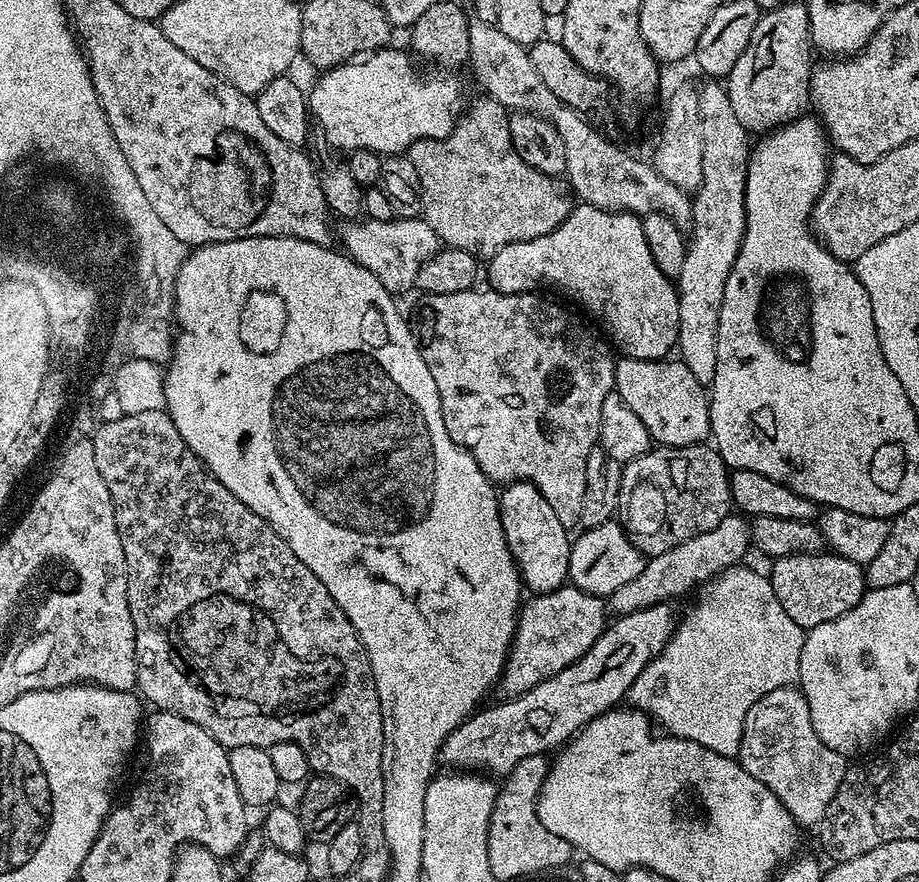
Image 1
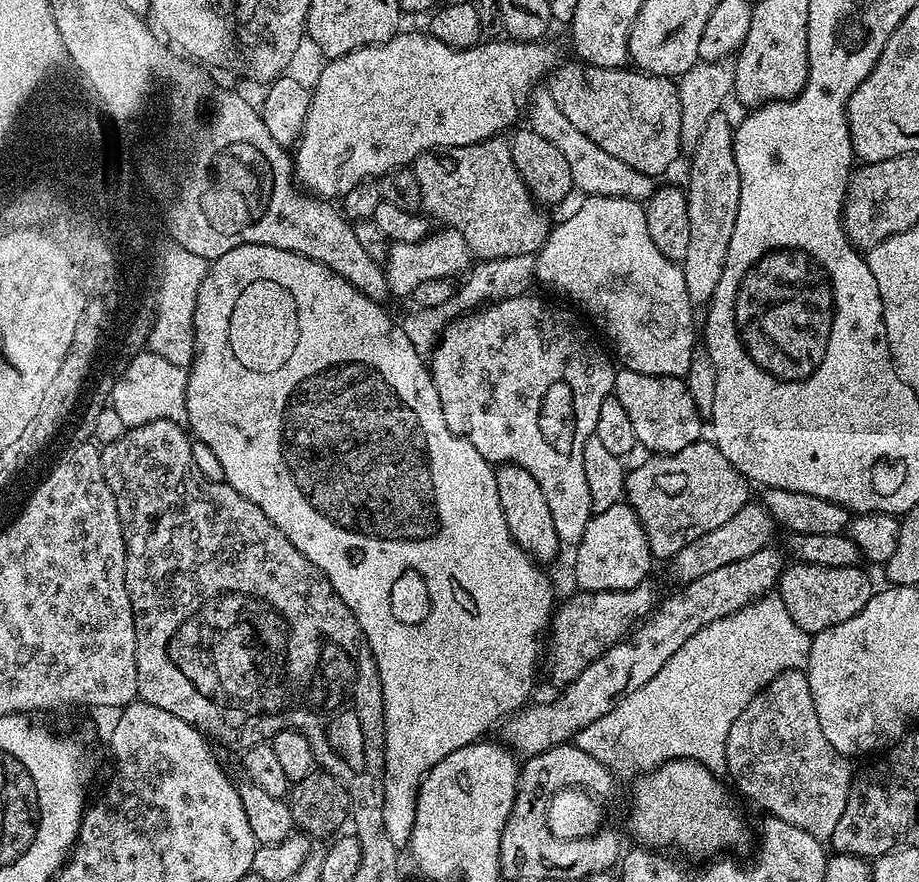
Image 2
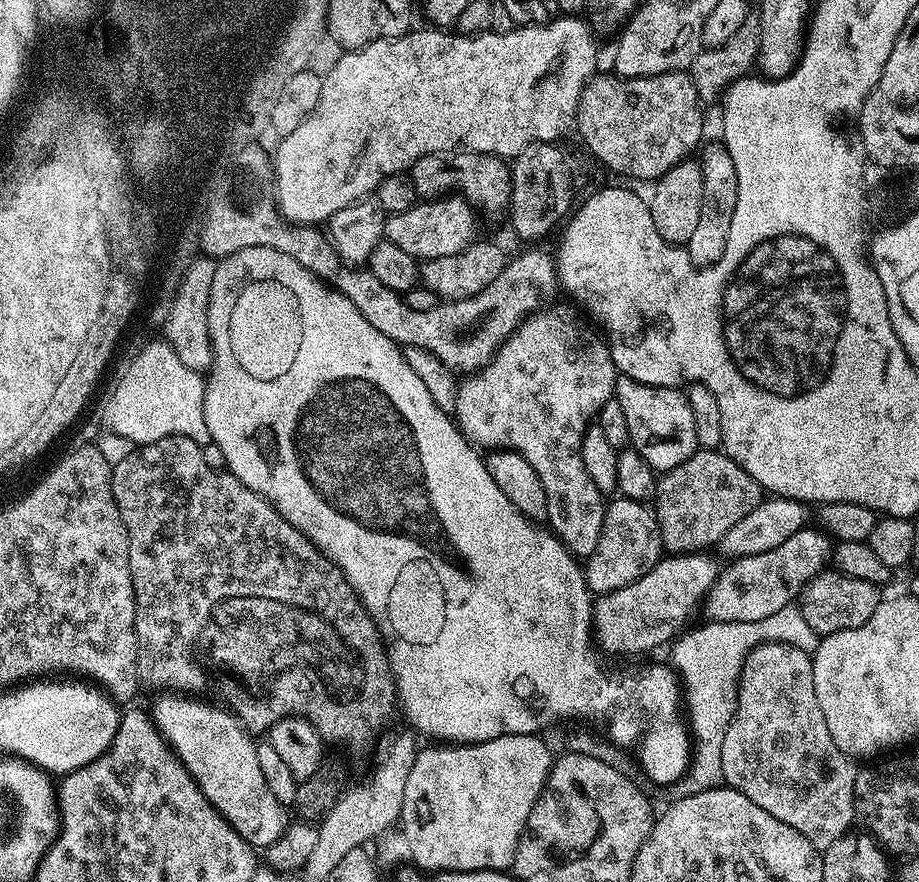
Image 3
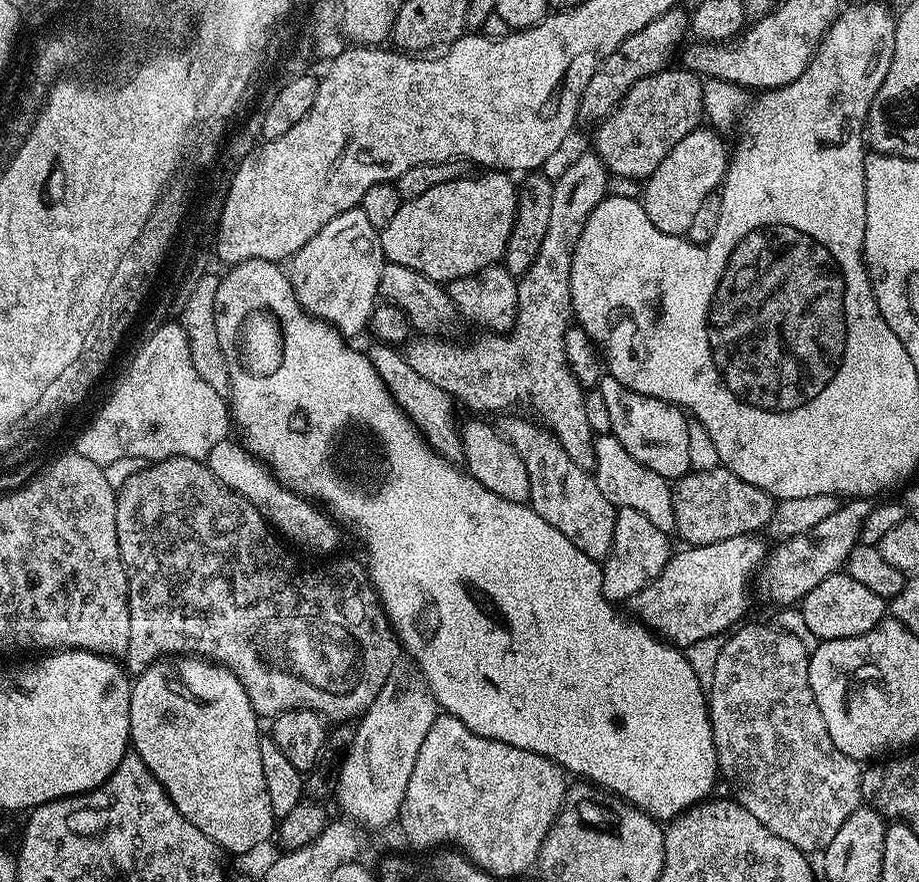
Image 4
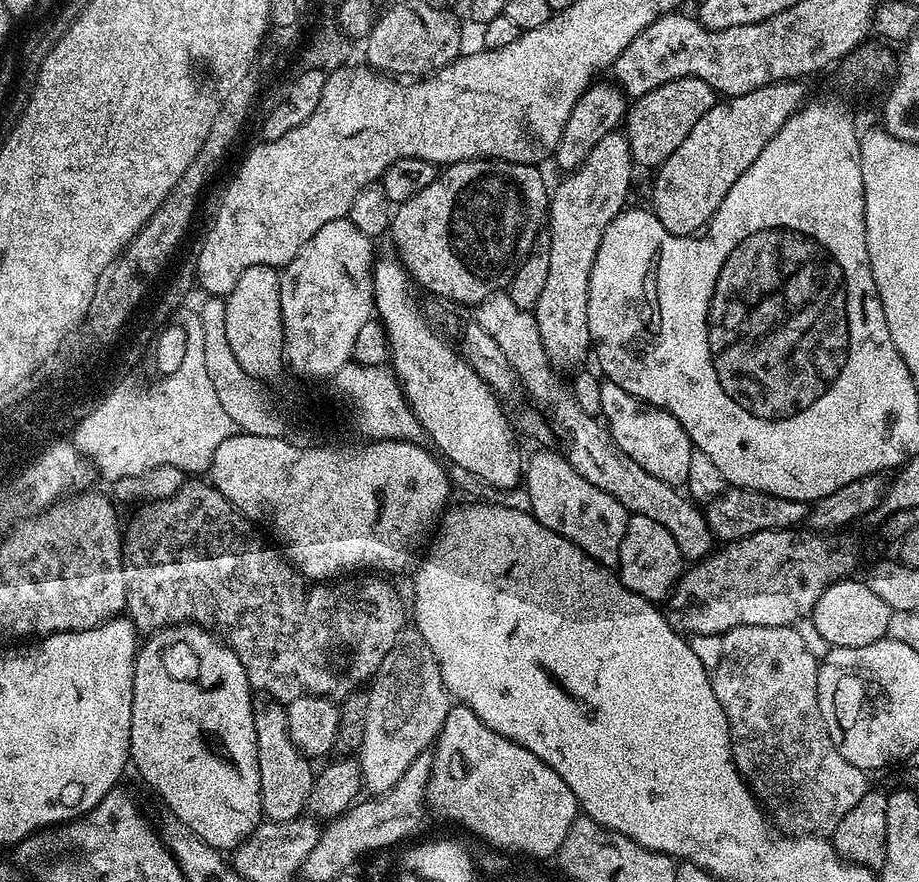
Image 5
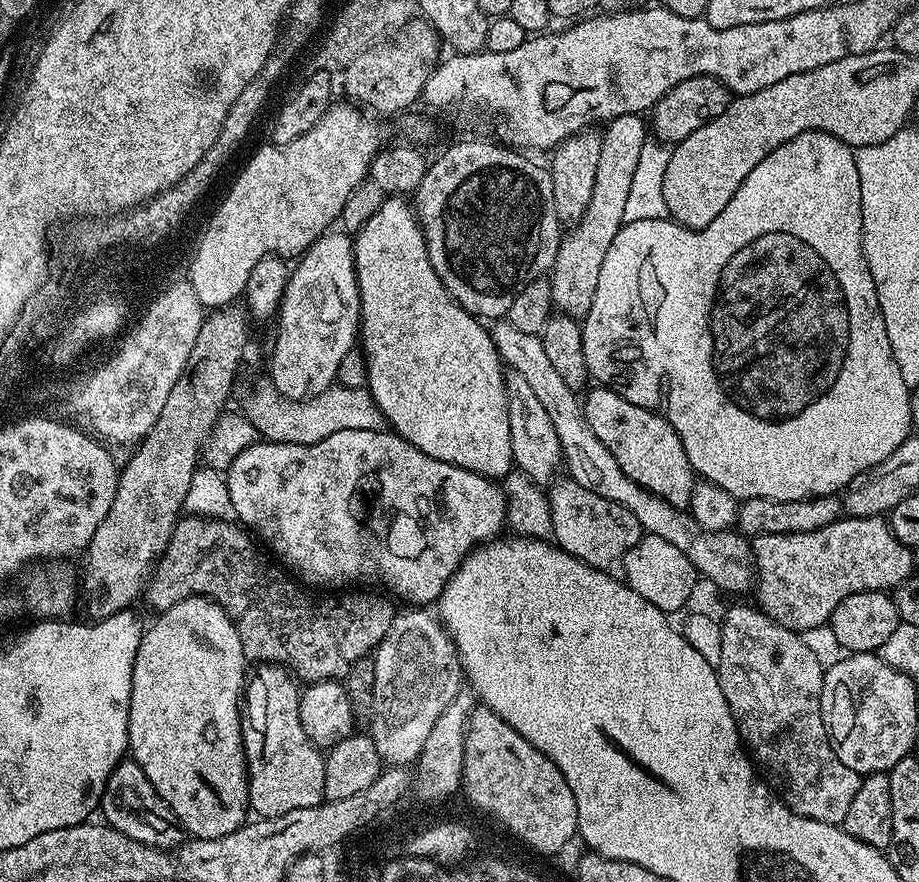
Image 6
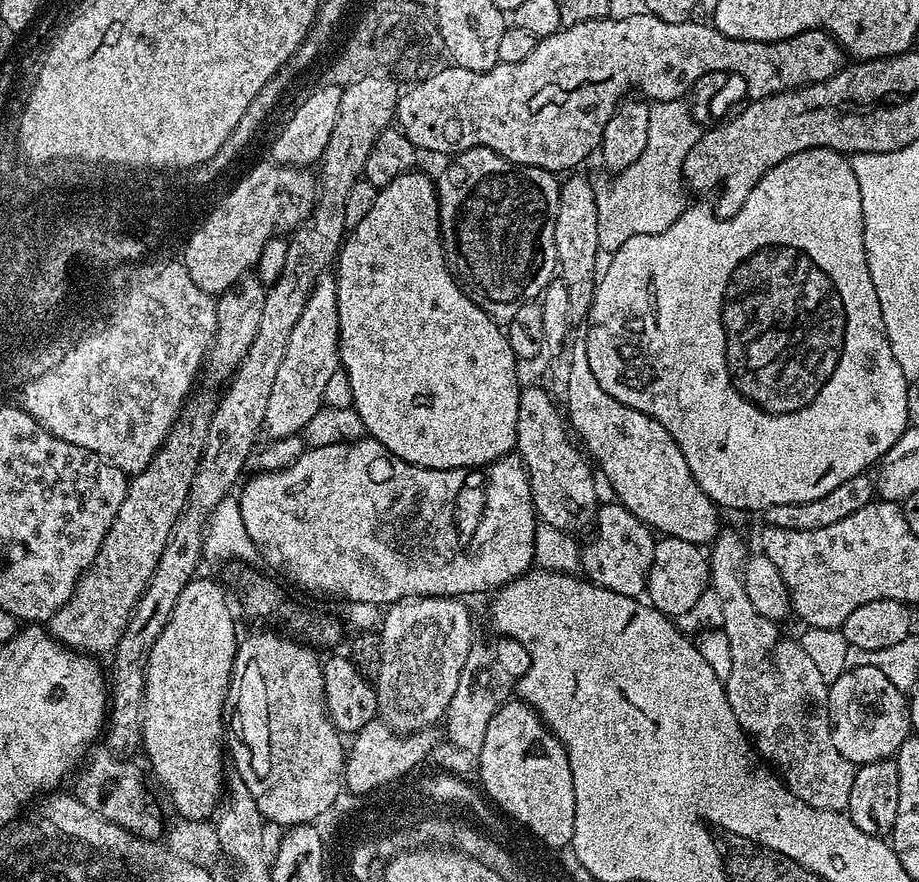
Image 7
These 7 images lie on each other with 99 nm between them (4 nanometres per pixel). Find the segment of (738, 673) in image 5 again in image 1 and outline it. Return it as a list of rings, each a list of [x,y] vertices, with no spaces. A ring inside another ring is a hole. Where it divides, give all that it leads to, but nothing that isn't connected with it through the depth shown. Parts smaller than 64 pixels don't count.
[[[796,686],[770,690],[770,694],[758,698],[758,702],[754,702],[754,706],[748,711],[746,722],[744,723],[744,734],[742,736],[742,742],[740,743],[738,759],[741,766],[743,766],[750,775],[754,778],[758,778],[758,782],[765,784],[768,789],[784,803],[784,808],[796,819],[797,825],[800,826],[804,826],[804,824],[812,824],[812,826],[819,825],[820,819],[826,814],[826,806],[832,804],[832,801],[835,800],[838,794],[838,786],[842,786],[842,778],[844,777],[846,767],[845,757],[839,756],[834,750],[830,750],[826,746],[826,742],[822,742],[822,738],[818,738],[818,730],[814,730],[814,722],[810,722],[810,706],[806,702],[804,693]]]

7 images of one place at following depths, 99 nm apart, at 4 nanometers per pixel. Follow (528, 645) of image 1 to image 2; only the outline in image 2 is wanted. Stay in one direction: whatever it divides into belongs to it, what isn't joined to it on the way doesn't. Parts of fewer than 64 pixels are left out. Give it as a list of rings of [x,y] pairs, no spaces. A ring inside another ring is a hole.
[[[645,582],[621,592],[580,590],[561,608],[559,605],[553,611],[550,631],[546,636],[546,660],[548,656],[553,678],[559,682],[573,680],[587,664],[610,650],[610,646],[624,639],[644,617],[649,616],[658,603],[658,595],[650,585]]]

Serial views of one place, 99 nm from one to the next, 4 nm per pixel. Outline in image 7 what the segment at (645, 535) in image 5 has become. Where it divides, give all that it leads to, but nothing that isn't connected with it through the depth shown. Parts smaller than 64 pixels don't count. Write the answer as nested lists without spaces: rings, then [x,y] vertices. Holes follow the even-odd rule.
[[[664,536],[654,546],[654,562],[648,571],[647,603],[669,618],[677,618],[693,609],[702,594],[710,588],[709,553],[694,542]]]

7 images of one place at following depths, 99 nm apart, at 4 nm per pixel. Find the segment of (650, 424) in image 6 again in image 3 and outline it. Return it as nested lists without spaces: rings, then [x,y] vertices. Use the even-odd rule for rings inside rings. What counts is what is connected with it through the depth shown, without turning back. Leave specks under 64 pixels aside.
[[[617,375],[614,398],[622,408],[631,451],[637,452],[657,473],[663,474],[674,470],[674,466],[682,466],[682,462],[698,450],[694,414],[681,389],[659,388]]]

